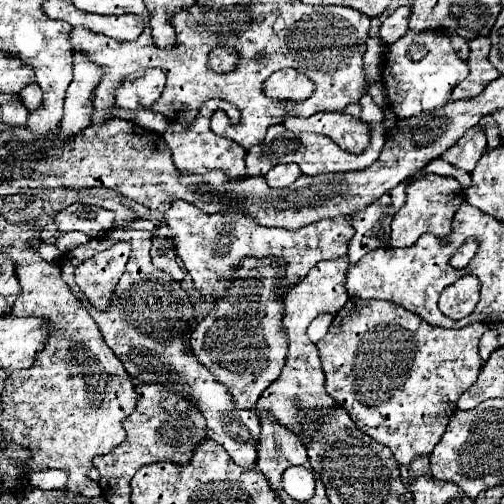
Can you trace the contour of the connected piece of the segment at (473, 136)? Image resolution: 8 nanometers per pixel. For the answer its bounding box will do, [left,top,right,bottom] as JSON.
[441,128,487,172]

